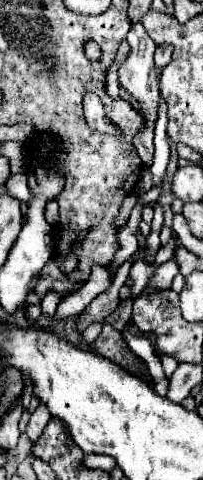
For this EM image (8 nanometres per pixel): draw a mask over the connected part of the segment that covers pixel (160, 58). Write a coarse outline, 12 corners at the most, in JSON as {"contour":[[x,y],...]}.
{"contour":[[171,46],[155,50],[155,66],[165,68],[171,60]]}

